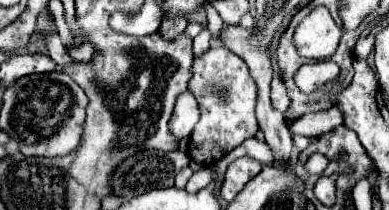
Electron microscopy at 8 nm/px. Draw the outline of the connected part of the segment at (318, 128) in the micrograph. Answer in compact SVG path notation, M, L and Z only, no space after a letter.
M334 106L330 110L312 112L312 114L306 114L306 116L298 118L290 126L290 132L292 134L302 134L302 136L322 136L322 134L326 134L328 130L332 130L340 124L342 124L342 112Z

